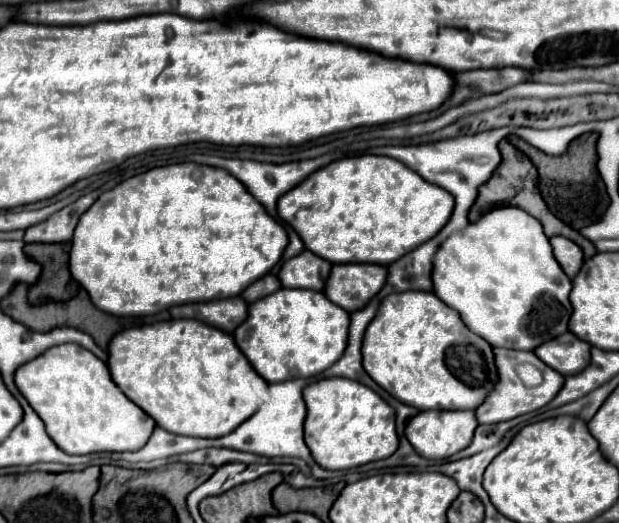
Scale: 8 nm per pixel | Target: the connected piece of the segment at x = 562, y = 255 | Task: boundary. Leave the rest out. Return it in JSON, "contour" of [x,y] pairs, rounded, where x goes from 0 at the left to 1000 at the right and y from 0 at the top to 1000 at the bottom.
{"contour":[[[895,451],[895,455],[889,455],[889,467],[892,467],[895,489],[898,489],[898,497],[905,501],[908,516],[914,520],[914,528],[918,528],[918,532],[927,532],[927,528],[937,520],[940,505],[943,505],[943,486],[940,486],[937,470],[927,467],[924,459],[911,455],[911,451]]]}

